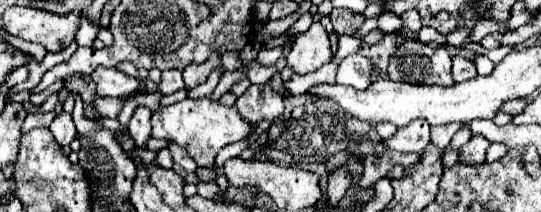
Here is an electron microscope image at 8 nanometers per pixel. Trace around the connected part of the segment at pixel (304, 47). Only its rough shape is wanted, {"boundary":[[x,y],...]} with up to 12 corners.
{"boundary":[[320,23],[300,33],[286,55],[298,75],[332,59],[330,39]]}

